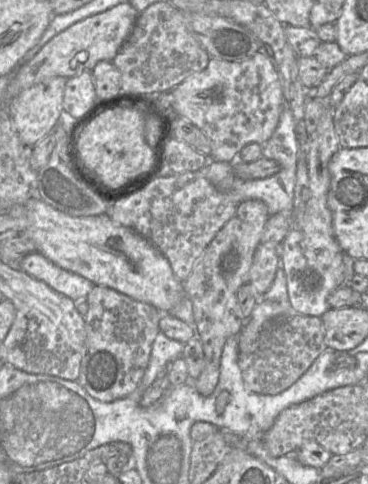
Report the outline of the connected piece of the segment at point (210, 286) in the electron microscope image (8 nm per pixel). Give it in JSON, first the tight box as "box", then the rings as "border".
{"box":[183,201,269,396],"border":[[[262,201],[240,203],[234,216],[217,233],[183,283],[185,295],[192,303],[196,335],[204,350],[205,366],[194,381],[202,396],[213,393],[219,380],[224,344],[228,338],[238,336],[245,323],[236,295],[238,289],[249,282],[254,253],[269,217],[267,206]]]}

